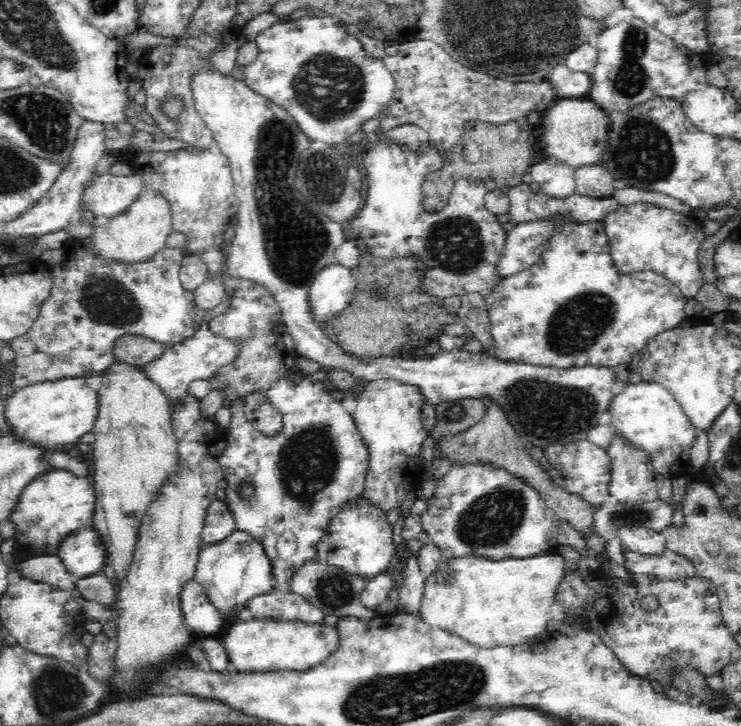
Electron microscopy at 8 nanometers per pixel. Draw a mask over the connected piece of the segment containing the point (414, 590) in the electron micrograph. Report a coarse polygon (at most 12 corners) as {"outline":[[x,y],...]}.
{"outline":[[419,539],[400,578],[397,609],[418,614],[425,579],[418,568]]}

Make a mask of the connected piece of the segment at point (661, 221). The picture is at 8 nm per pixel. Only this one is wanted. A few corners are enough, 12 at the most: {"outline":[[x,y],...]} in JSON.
{"outline":[[652,202],[602,219],[615,263],[652,269],[686,298],[703,281],[703,219]]}

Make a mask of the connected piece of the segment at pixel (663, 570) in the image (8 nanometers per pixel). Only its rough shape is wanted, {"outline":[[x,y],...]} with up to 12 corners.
{"outline":[[623,547],[634,575],[674,580],[695,573],[688,558],[667,547],[656,553]]}

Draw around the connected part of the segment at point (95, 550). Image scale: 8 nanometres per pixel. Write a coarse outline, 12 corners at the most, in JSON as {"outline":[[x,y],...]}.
{"outline":[[89,525],[62,542],[58,556],[84,578],[104,571],[104,535]]}

